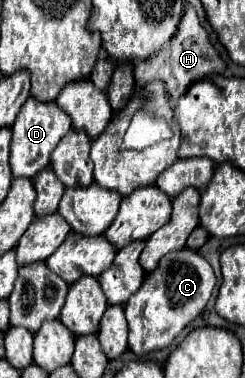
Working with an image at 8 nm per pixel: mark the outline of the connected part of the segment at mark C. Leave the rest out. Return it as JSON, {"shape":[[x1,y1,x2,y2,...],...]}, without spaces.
{"shape":[[182,248,166,254,158,268,146,274,144,284,138,292,130,296,124,306,126,320,130,326,128,346,136,356,146,356,154,350,162,350,174,342,174,338,198,316,208,304,212,290,216,284,216,276,212,266,190,248]]}

